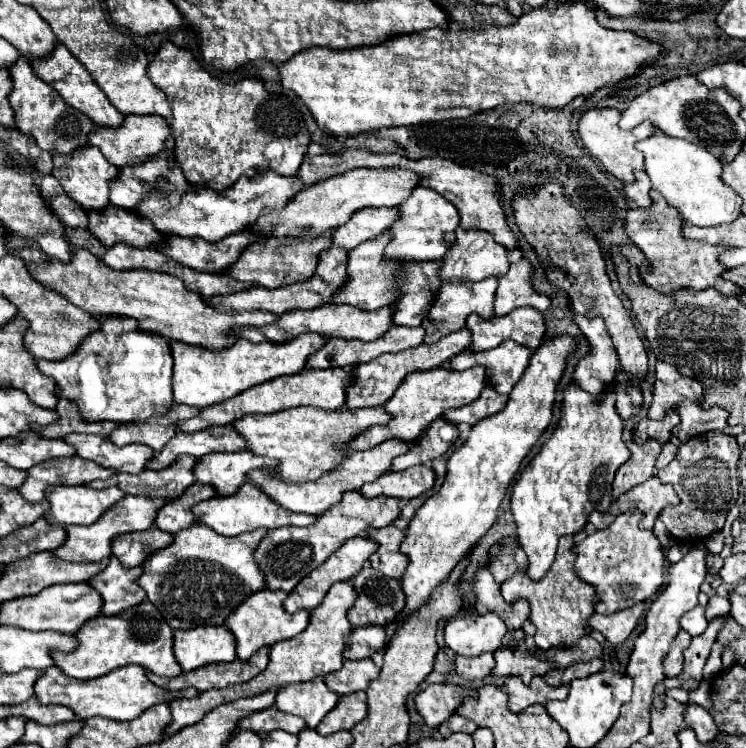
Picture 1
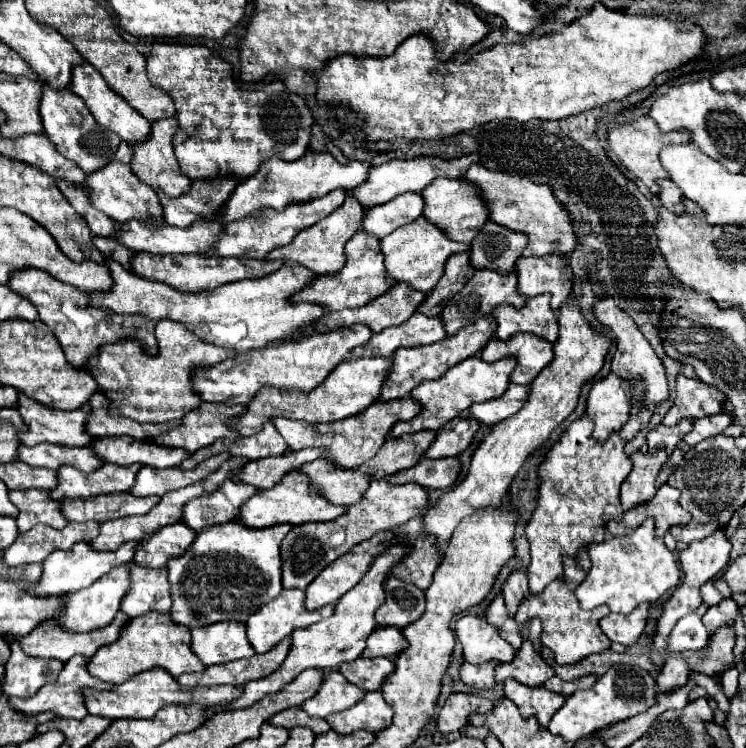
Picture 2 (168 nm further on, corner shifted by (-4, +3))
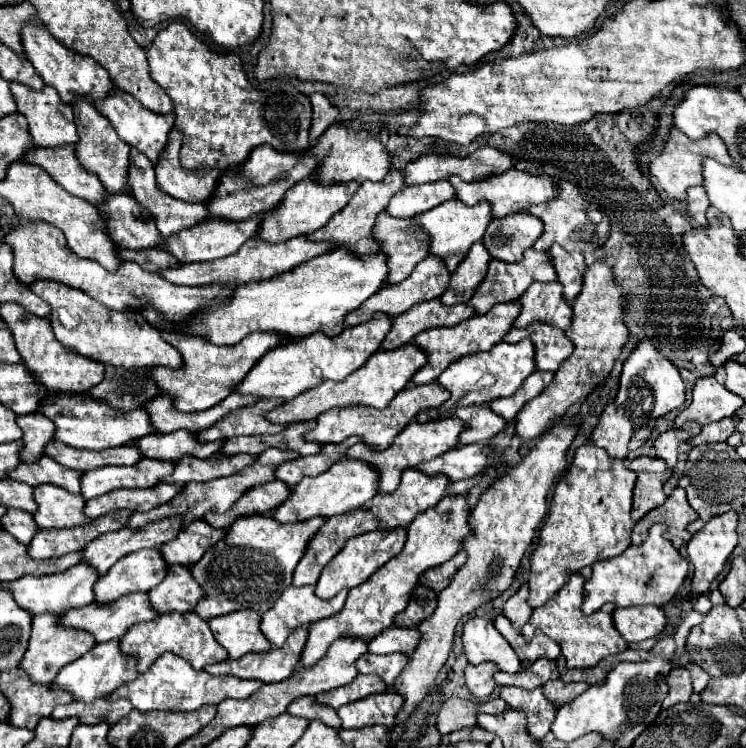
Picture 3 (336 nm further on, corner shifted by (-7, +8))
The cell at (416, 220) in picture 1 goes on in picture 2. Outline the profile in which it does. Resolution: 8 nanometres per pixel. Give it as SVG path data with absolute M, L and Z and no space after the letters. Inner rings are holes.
M438 177L422 191L422 197L426 203L424 217L436 227L444 229L444 233L448 233L448 237L452 237L454 241L470 243L488 221L488 209L484 209L484 201L480 201L480 193L476 193L476 189L472 189L472 185L468 185L466 181Z

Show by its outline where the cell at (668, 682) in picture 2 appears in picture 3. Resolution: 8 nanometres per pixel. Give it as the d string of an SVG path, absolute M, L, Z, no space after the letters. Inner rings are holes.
M671 670L667 676L669 694L663 700L663 708L671 708L679 702L689 702L691 698L691 676L687 670Z

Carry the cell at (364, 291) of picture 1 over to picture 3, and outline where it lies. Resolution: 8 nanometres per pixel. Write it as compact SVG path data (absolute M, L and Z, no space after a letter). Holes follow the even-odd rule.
M455 200L443 202L437 208L431 208L419 216L413 216L413 222L417 222L429 236L429 254L437 256L443 260L445 268L453 274L457 264L465 258L469 248L483 238L483 232L487 224L491 222L491 208L487 202L475 204L475 206L465 206Z

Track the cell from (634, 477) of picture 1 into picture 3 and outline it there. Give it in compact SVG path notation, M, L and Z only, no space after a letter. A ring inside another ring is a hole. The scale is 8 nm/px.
M637 456L629 460L627 468L631 468L637 474L637 484L633 488L633 510L631 510L631 518L637 522L649 510L665 502L667 496L663 494L663 484L673 472L667 468L665 460L649 456Z

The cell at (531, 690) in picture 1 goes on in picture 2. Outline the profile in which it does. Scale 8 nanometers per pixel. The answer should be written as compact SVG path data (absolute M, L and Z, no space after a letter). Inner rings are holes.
M504 681L504 695L516 703L522 717L536 717L540 727L546 729L552 715L564 705L564 697L544 687L526 687L518 681Z

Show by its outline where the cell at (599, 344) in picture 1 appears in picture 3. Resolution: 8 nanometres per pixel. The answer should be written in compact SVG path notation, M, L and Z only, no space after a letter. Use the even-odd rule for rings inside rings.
M613 400L607 402L591 434L591 440L595 442L595 446L605 448L611 456L627 458L629 438L631 438L631 420L627 418L625 410L619 408Z

